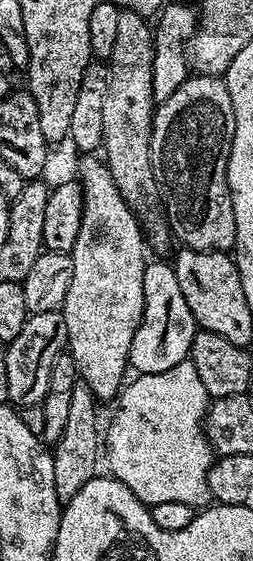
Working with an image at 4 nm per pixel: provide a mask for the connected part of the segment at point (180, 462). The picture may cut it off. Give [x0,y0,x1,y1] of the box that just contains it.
[106,360,214,508]

